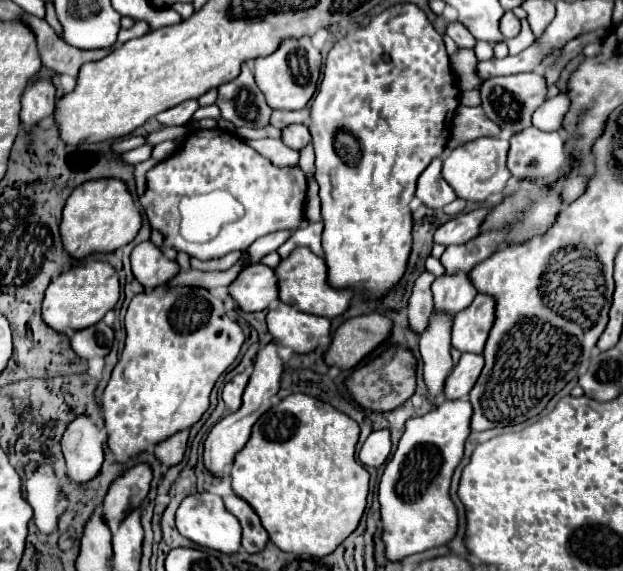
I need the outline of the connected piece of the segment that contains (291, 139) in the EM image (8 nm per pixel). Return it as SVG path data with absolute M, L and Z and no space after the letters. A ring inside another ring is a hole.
M294 124L294 126L288 126L282 130L282 142L286 146L290 146L292 150L302 150L310 140L312 140L310 132L302 124Z

